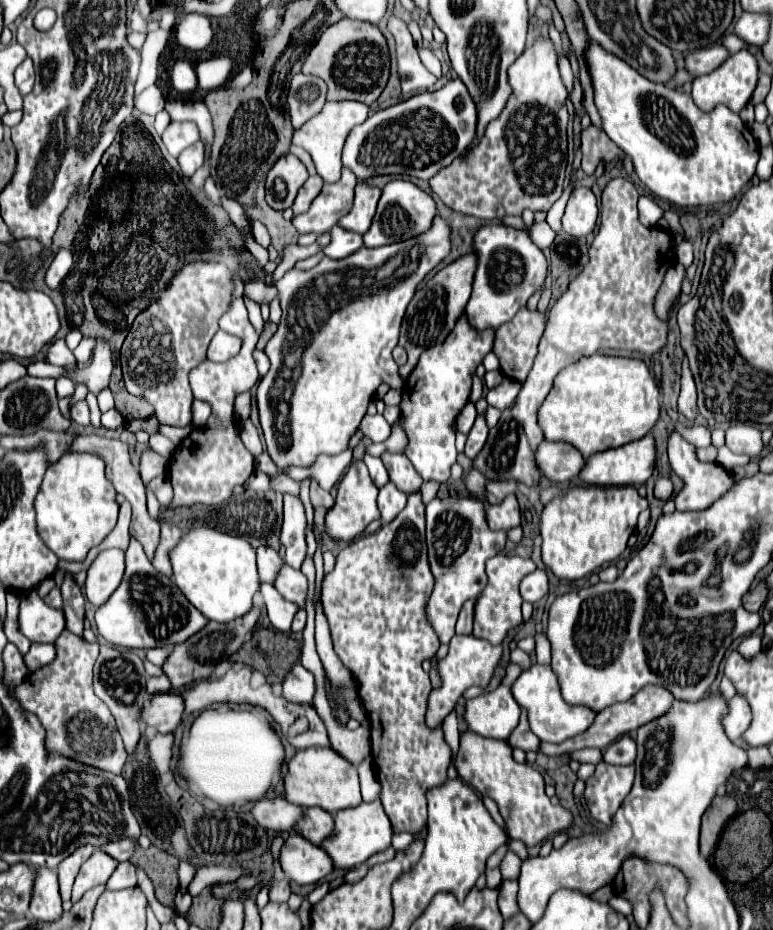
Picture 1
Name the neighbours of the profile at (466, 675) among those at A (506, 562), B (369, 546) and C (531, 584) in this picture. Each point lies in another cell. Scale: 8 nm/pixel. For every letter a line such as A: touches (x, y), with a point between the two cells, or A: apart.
A: touches (486, 639)
B: touches (426, 711)
C: apart

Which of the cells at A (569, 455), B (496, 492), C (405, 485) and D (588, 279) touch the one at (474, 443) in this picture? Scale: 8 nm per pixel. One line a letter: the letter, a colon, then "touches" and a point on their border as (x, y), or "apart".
A: apart
B: apart
C: apart
D: touches (484, 443)

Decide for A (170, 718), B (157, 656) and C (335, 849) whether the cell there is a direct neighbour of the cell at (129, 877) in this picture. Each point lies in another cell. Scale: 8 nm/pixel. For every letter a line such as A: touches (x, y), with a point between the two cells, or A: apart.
A: apart
B: apart
C: apart

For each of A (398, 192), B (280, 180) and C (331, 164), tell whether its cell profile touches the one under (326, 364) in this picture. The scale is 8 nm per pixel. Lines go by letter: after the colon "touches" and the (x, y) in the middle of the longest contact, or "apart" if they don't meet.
A: touches (404, 239)
B: apart
C: apart

